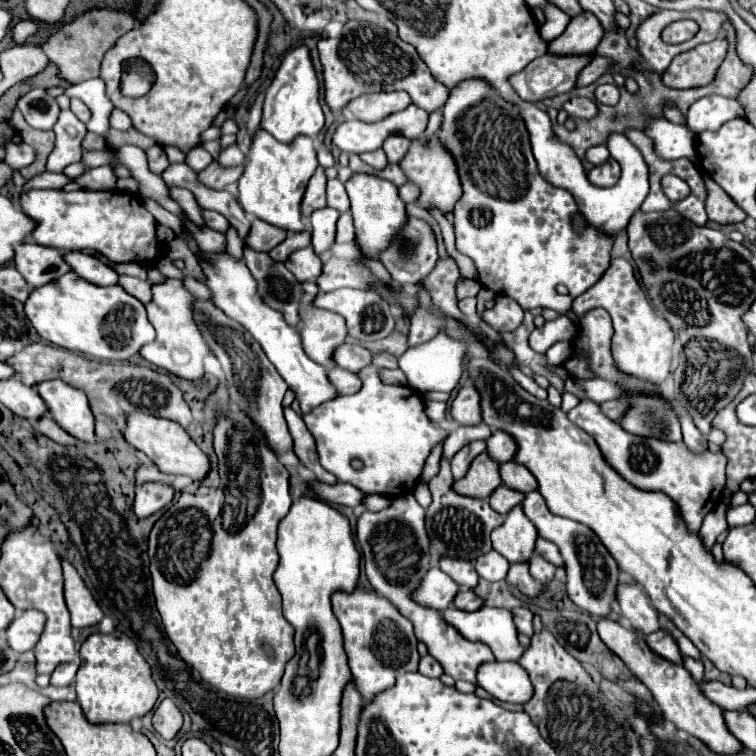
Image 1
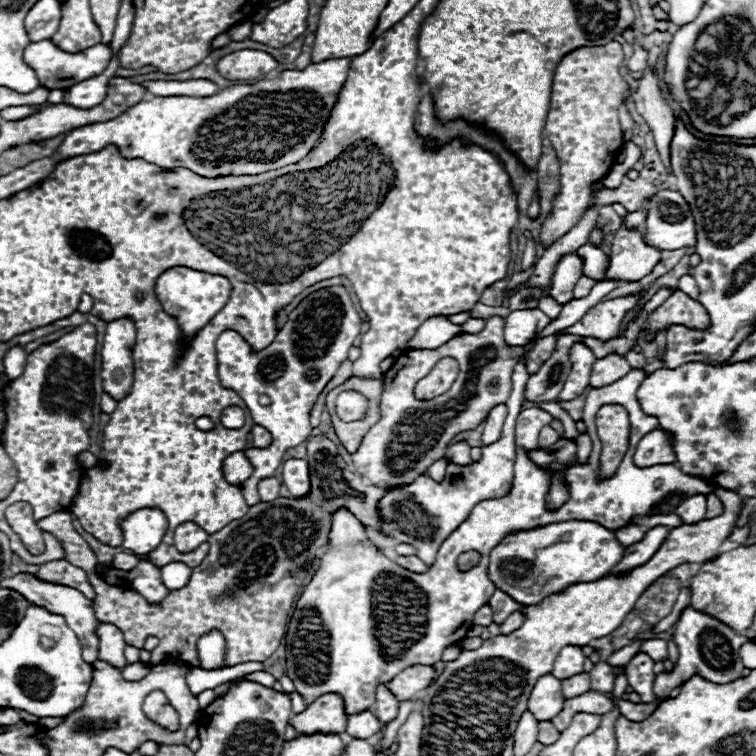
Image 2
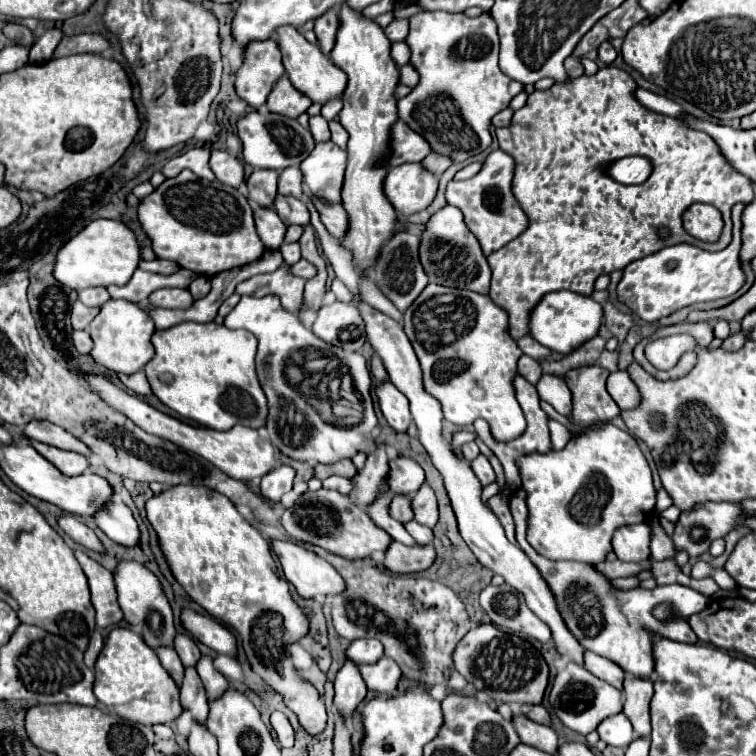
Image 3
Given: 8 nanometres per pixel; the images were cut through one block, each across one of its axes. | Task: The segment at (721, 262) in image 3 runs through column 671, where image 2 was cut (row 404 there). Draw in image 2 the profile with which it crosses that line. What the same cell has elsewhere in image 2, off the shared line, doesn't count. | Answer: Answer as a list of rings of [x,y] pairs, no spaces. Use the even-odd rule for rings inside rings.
[[[344,286],[322,288],[306,296],[288,316],[288,322],[278,330],[274,344],[270,348],[252,354],[248,344],[234,332],[226,330],[216,342],[218,352],[218,376],[222,386],[232,388],[246,402],[254,424],[264,426],[272,434],[272,446],[244,450],[246,458],[254,466],[254,476],[242,484],[246,502],[250,506],[258,504],[260,496],[256,484],[262,478],[274,476],[276,468],[282,464],[282,456],[288,448],[298,446],[308,440],[310,410],[336,374],[338,366],[348,360],[348,352],[354,340],[360,336],[360,316]]]

